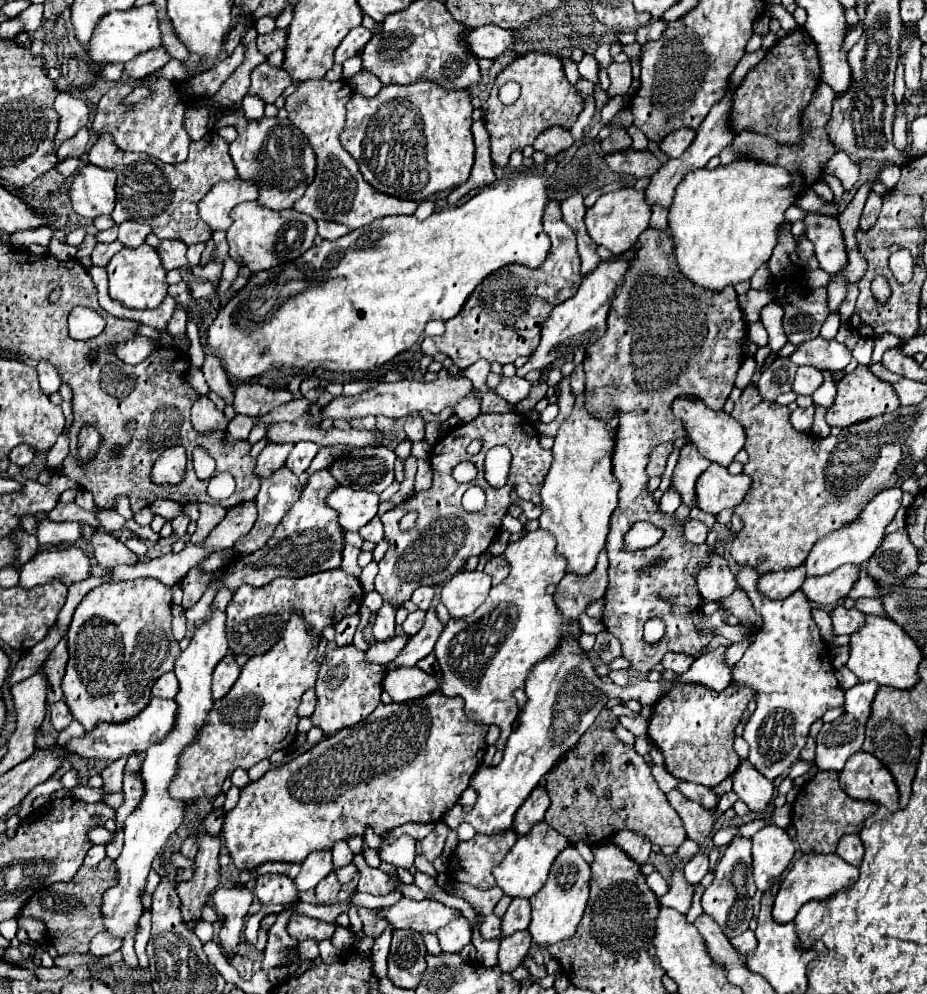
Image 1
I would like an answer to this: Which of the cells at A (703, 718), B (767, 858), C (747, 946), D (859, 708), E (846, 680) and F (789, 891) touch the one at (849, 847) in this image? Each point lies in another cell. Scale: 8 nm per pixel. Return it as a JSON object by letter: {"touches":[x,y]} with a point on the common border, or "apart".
{"A":"apart","B":"apart","C":"apart","D":"apart","E":"apart","F":{"touches":[846,860]}}

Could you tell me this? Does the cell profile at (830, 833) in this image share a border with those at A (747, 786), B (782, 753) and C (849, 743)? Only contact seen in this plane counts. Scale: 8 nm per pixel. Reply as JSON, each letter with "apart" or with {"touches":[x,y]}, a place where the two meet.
{"A":"apart","B":"apart","C":{"touches":[829,770]}}

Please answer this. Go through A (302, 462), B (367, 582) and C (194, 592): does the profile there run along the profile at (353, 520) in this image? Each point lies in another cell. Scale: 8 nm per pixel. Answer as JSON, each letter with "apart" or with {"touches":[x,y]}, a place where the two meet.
{"A":"apart","B":"apart","C":{"touches":[334,509]}}

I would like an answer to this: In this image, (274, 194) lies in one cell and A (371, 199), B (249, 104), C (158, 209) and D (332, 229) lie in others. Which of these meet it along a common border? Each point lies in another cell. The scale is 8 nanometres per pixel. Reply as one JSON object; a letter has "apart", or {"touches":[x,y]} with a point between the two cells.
{"A":{"touches":[313,151]},"B":{"touches":[256,120]},"C":{"touches":[231,160]},"D":"apart"}

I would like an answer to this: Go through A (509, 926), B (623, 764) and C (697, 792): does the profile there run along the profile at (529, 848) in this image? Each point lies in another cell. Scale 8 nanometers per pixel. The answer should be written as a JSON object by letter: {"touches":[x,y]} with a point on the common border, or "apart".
{"A":{"touches":[521,897]},"B":{"touches":[557,831]},"C":"apart"}

